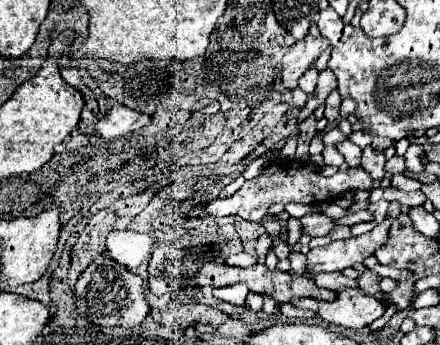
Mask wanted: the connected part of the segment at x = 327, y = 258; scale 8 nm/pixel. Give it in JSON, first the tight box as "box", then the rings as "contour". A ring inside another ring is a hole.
{"box":[306,202,400,274],"contour":[[[390,202],[386,218],[374,226],[374,230],[362,234],[362,236],[352,236],[348,240],[336,240],[320,248],[312,248],[306,258],[306,266],[310,274],[318,272],[334,272],[334,270],[344,270],[348,266],[354,266],[358,262],[364,262],[368,256],[372,256],[378,248],[382,248],[388,240],[388,230],[392,220],[400,214],[400,204]]]}

